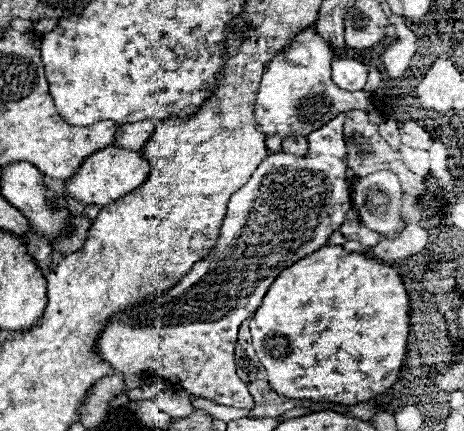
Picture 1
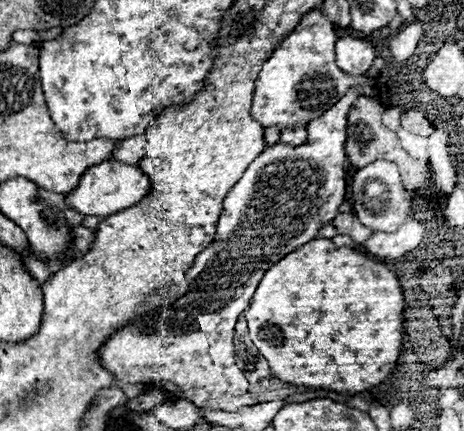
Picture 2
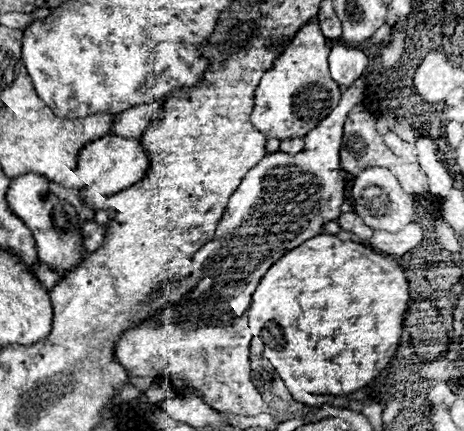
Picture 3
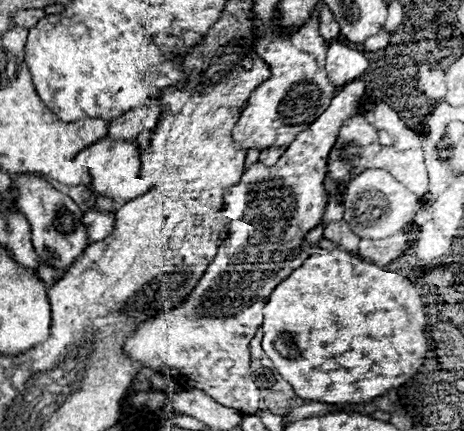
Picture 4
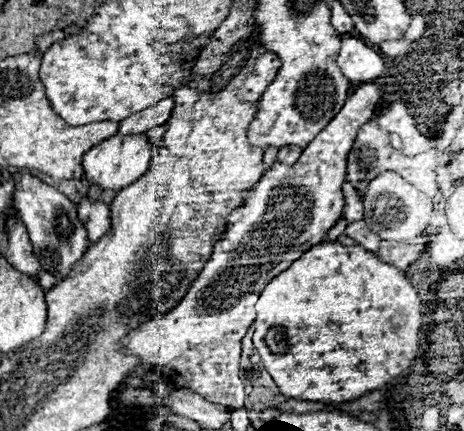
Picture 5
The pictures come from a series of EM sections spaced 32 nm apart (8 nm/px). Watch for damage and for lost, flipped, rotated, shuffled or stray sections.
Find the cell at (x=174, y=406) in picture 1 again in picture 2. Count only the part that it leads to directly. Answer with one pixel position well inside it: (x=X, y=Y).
(x=180, y=415)

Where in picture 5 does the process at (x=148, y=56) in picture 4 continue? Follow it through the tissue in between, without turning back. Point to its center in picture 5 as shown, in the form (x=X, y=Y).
(x=140, y=52)

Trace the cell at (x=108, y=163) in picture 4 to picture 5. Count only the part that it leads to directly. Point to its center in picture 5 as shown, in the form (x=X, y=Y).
(x=117, y=162)

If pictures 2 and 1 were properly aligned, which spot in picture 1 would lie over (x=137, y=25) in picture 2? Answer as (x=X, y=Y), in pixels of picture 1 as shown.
(x=141, y=32)

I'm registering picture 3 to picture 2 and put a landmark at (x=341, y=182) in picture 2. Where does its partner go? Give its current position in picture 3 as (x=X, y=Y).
(x=340, y=185)

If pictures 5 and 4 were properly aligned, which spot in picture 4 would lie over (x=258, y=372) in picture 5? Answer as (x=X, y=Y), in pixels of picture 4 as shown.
(x=273, y=376)

